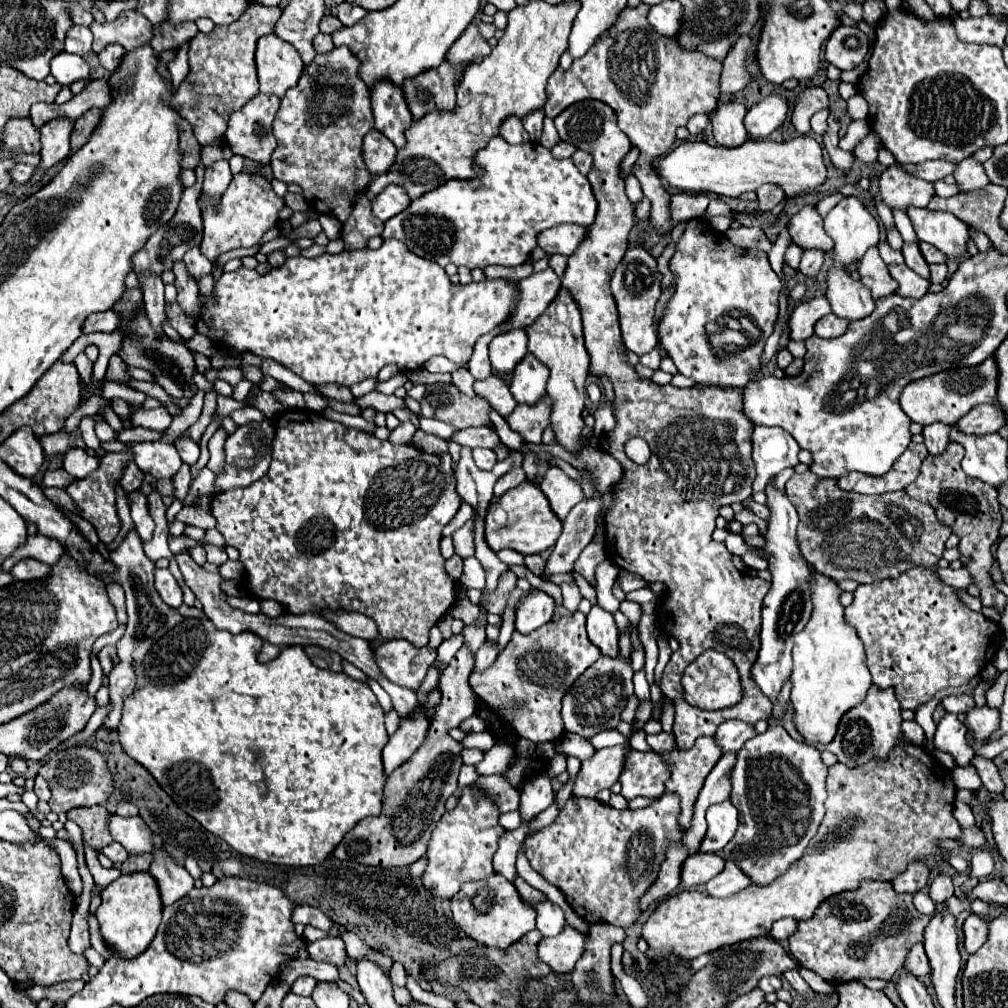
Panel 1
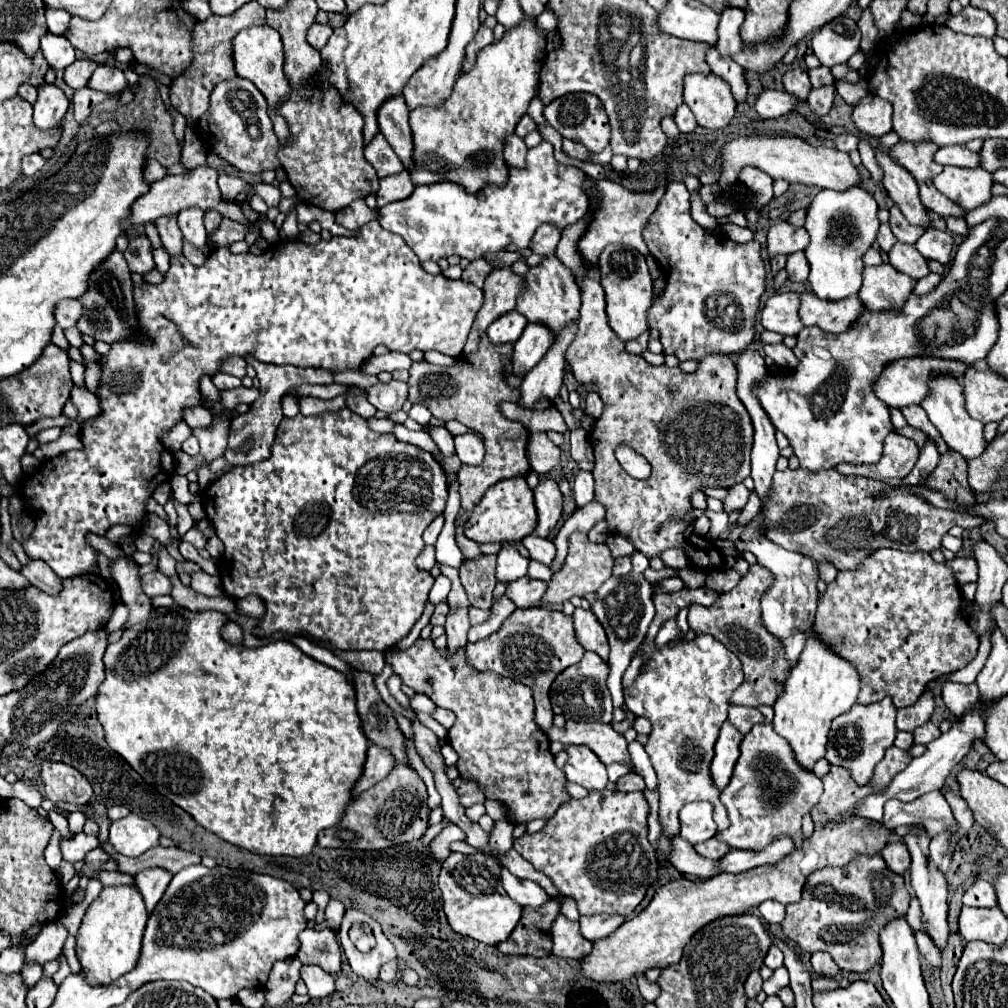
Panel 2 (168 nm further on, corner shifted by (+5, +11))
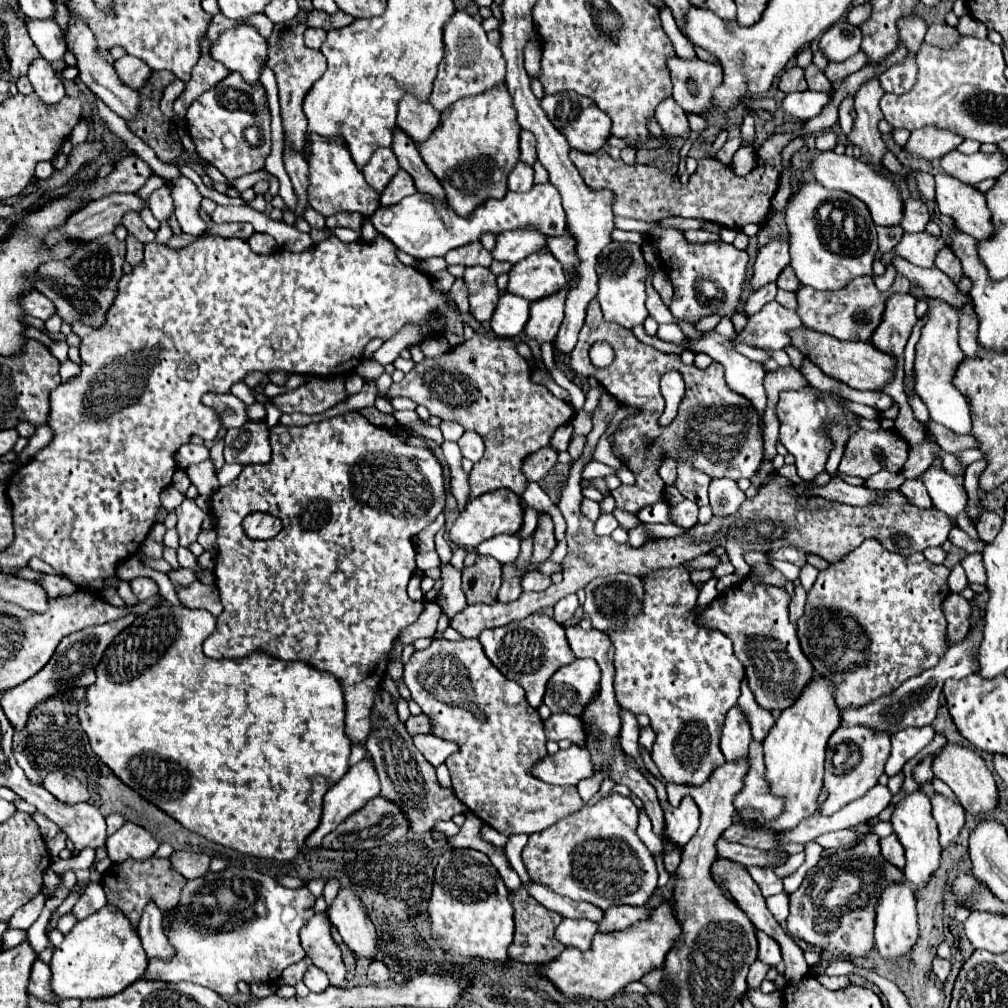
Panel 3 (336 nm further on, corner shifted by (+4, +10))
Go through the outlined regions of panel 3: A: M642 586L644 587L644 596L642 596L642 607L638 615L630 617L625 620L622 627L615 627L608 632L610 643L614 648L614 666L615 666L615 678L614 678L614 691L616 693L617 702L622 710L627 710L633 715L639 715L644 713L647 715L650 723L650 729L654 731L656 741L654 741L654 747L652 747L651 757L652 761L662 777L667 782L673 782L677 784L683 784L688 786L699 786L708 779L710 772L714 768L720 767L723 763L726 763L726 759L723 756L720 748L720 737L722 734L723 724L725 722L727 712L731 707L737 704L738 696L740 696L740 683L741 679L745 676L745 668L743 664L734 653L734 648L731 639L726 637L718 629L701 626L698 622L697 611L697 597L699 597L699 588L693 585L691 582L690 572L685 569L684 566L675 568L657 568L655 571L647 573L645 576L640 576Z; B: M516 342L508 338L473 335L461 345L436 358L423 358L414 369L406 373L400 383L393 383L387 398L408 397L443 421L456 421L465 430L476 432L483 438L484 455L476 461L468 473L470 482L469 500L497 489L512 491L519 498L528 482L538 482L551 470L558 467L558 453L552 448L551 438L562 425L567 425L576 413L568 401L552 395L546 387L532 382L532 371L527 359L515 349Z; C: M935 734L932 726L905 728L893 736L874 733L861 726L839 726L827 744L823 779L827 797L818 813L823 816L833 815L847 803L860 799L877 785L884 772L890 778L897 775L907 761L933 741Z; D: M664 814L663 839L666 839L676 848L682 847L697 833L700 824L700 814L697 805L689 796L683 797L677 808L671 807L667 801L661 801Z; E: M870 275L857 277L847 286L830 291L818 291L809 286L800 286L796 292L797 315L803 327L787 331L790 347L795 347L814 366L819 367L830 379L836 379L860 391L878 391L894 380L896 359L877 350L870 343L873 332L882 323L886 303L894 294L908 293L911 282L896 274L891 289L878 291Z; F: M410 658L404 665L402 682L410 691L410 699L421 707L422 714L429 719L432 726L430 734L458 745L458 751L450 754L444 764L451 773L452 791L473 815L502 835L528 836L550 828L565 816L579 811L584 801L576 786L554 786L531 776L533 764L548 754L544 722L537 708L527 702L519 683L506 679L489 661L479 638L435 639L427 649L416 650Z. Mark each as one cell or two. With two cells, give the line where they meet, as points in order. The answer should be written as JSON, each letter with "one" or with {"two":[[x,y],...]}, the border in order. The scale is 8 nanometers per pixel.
{"A":"one","B":{"two":[[551,447],[538,448],[523,461],[520,470],[528,481]]},"C":{"two":[[890,736],[889,753],[884,762],[884,771]]},"D":"one","E":{"two":[[804,326],[842,340],[869,342]]},"F":"one"}

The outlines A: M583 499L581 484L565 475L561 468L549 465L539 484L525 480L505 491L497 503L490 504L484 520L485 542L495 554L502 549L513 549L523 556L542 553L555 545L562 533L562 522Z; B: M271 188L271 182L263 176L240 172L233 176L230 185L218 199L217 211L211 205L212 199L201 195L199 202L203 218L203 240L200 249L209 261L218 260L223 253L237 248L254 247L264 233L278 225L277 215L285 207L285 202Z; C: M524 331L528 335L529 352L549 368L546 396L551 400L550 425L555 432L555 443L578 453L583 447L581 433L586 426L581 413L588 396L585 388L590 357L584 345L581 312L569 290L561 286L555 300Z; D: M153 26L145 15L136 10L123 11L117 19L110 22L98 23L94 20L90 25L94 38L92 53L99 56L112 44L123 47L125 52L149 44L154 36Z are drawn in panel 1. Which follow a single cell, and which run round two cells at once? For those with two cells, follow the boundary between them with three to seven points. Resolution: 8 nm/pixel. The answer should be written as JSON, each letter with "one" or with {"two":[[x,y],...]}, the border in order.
{"A":{"two":[[538,484],[537,486],[546,498],[548,506],[561,522]]},"B":"one","C":"one","D":"one"}

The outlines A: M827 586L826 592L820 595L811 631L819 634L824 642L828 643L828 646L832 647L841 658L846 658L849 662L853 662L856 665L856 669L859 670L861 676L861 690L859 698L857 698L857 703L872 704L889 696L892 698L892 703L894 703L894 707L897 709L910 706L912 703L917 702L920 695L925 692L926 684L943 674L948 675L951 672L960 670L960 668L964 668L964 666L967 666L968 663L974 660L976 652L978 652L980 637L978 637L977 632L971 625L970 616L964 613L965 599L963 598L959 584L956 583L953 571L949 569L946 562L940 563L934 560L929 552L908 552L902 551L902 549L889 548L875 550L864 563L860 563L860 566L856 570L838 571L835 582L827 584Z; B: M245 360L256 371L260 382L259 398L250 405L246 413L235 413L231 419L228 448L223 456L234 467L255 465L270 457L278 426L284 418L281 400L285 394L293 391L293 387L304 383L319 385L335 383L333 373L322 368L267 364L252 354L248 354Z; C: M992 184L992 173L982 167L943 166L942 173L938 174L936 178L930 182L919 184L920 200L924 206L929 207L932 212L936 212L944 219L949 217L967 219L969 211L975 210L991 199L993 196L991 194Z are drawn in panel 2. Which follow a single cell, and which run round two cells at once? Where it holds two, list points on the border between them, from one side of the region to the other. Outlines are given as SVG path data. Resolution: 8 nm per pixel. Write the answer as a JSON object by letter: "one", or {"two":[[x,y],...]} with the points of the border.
{"A":"one","B":"one","C":{"two":[[932,181],[931,183],[940,192],[959,203],[968,211]]}}

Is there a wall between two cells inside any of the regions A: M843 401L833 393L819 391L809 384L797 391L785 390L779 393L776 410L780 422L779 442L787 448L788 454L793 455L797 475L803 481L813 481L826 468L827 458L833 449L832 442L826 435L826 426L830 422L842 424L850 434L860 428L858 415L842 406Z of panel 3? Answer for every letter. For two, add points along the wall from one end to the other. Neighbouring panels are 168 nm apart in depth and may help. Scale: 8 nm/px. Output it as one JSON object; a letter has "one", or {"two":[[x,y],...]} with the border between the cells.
{"A":"one"}

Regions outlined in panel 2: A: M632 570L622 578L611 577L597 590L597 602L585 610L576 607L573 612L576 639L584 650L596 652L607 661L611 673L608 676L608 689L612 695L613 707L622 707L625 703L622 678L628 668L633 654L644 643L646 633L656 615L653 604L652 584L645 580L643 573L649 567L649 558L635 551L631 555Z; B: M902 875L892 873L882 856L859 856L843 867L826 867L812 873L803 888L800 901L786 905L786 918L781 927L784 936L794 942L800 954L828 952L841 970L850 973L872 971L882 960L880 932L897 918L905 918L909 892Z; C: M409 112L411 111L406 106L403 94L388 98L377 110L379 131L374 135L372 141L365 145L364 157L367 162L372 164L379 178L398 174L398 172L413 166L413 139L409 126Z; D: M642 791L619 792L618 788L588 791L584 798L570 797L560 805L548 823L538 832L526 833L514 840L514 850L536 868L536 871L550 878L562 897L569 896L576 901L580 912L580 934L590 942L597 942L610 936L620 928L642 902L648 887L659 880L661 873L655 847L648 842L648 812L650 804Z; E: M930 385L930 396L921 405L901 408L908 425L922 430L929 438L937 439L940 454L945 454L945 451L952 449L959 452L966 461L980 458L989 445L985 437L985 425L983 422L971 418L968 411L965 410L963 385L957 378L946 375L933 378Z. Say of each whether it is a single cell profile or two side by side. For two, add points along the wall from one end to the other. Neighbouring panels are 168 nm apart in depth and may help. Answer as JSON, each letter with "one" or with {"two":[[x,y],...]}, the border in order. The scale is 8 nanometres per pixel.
{"A":{"two":[[591,608],[606,634],[608,642],[607,660]]},"B":"one","C":{"two":[[378,131],[385,137],[405,168]]},"D":{"two":[[581,915],[605,911],[624,918]]},"E":{"two":[[921,405],[927,418],[948,448]]}}

